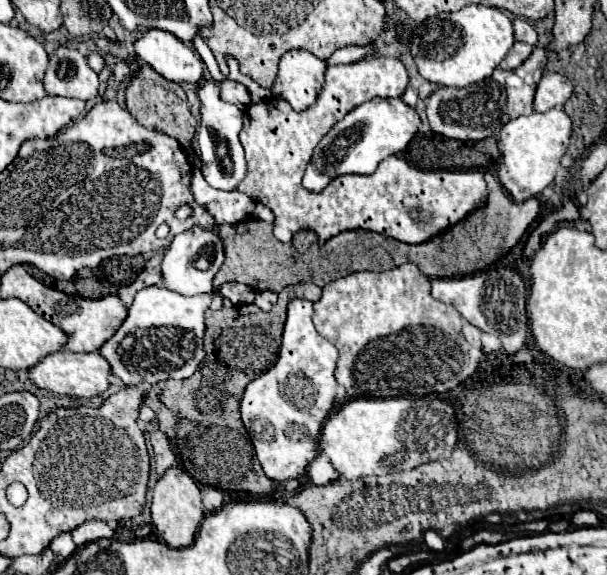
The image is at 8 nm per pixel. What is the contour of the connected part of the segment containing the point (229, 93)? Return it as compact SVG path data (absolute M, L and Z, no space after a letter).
M224 81L222 83L222 99L228 101L228 103L238 105L240 109L248 109L250 107L248 89L238 81Z

